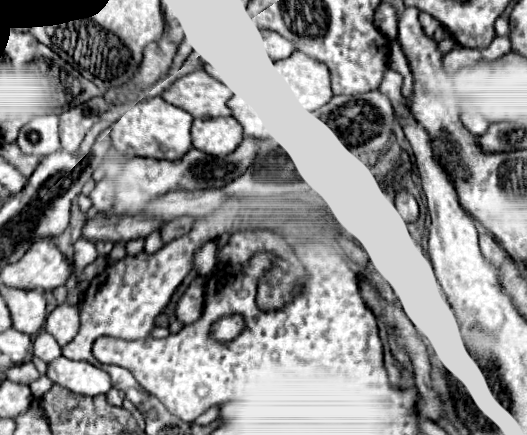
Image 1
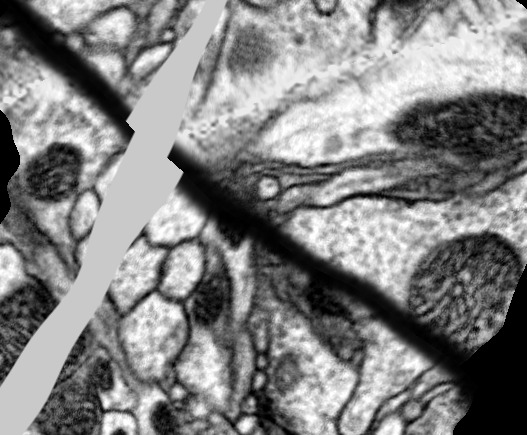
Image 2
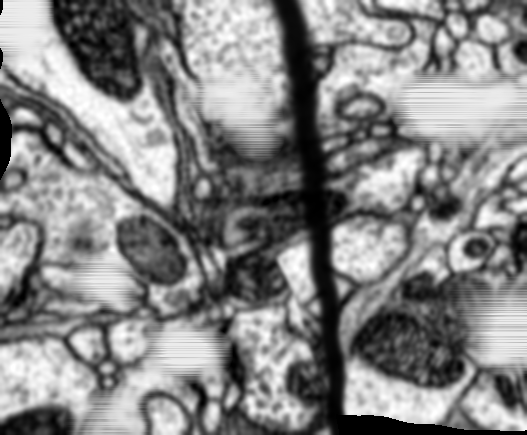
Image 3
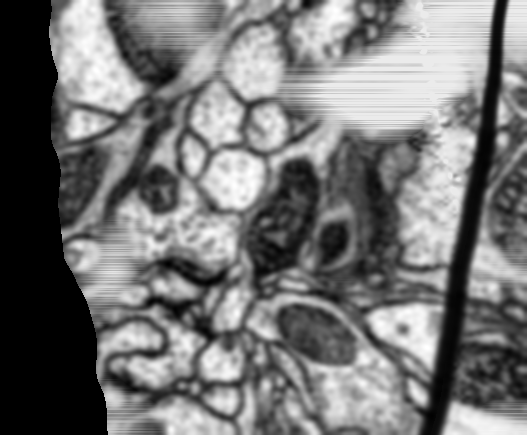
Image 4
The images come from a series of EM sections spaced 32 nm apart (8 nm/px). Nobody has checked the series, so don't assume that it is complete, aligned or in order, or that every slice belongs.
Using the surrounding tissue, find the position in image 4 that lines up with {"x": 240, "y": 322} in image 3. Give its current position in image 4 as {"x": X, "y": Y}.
{"x": 226, "y": 258}

